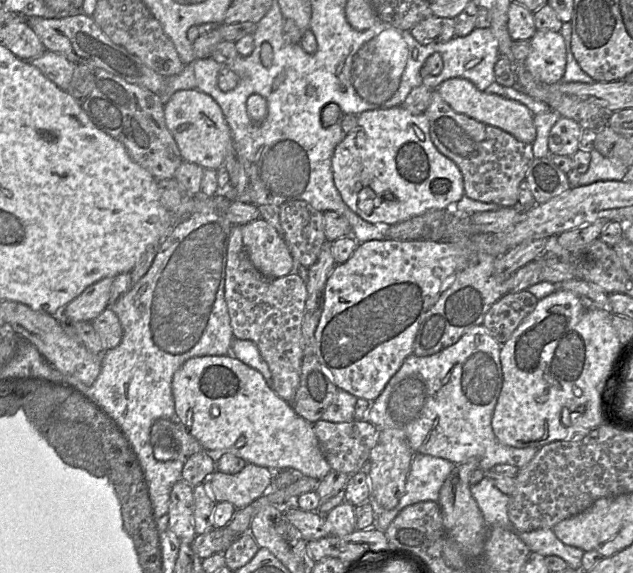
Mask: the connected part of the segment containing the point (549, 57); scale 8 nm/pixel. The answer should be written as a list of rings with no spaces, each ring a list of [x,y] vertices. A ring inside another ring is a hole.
[[[537,30],[530,39],[530,53],[523,62],[543,84],[562,81],[566,69],[566,45],[560,32]]]

